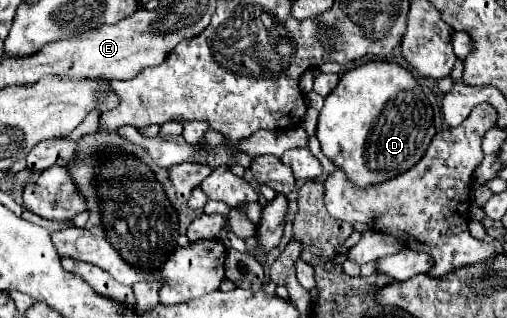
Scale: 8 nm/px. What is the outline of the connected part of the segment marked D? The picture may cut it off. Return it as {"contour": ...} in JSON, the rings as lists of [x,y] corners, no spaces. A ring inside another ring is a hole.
{"contour":[[[383,60],[367,62],[363,66],[357,66],[341,74],[339,84],[325,98],[325,106],[319,114],[319,124],[317,124],[317,140],[321,142],[323,154],[329,160],[333,160],[335,166],[341,168],[359,186],[385,182],[415,166],[423,158],[433,136],[435,136],[433,108],[427,96],[423,94],[421,86],[407,68]]]}

